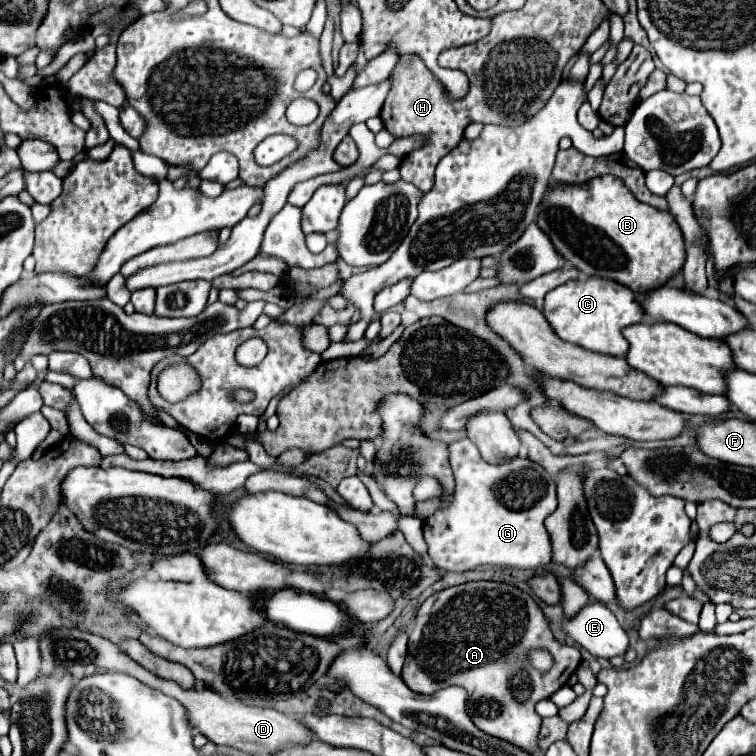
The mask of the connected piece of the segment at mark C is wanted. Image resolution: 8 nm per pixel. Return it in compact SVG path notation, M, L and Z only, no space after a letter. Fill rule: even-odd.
M603 277L567 281L565 285L559 285L557 289L549 291L545 295L543 315L563 341L613 357L625 357L629 351L629 343L621 331L645 319L645 311L639 297L625 285Z

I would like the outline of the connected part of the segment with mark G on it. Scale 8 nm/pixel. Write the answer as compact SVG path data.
M469 439L449 445L449 461L455 475L455 499L449 505L441 503L441 509L423 523L433 563L445 571L469 571L479 565L501 565L531 571L547 567L553 559L553 547L543 521L557 507L553 477L541 465L521 457L503 461L501 465L489 465Z

